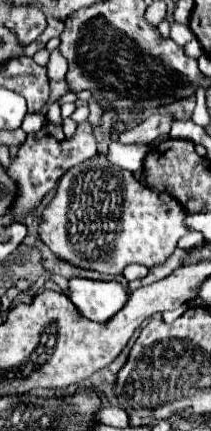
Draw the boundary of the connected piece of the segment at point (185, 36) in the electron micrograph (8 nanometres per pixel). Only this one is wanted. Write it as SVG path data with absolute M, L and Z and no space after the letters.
M173 24L171 26L171 38L179 44L179 46L185 46L187 42L191 42L193 38L195 38L195 34L191 32L191 28L189 26L183 26L183 24Z

